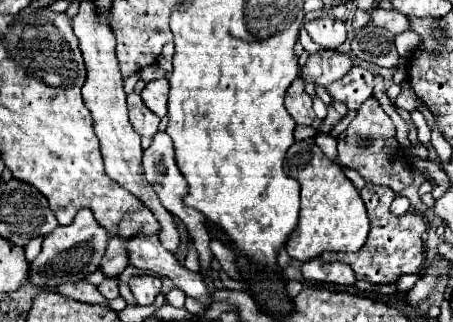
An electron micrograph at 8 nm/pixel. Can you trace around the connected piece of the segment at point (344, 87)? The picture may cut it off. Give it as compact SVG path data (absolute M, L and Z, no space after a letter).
M352 67L342 79L326 87L328 95L334 101L342 101L352 111L360 109L360 105L372 95L372 89L374 89L374 77L364 67Z

